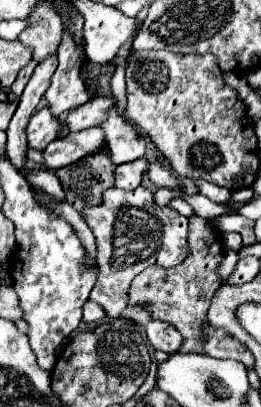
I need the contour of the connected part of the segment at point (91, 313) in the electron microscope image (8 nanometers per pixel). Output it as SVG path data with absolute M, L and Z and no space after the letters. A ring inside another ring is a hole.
M89 300L83 306L83 322L101 322L105 318L107 318L107 314L105 314L105 310L99 304L95 304L95 302Z

